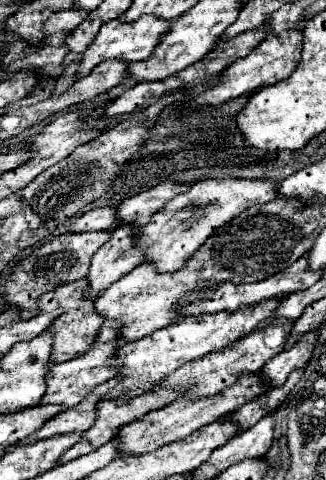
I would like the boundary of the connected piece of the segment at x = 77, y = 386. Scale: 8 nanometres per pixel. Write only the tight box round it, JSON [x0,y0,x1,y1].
[31,320,119,410]

